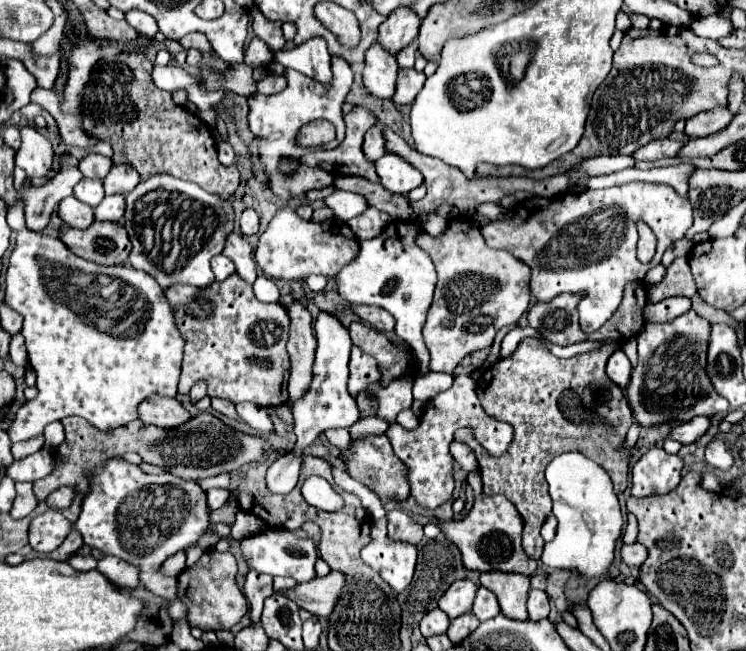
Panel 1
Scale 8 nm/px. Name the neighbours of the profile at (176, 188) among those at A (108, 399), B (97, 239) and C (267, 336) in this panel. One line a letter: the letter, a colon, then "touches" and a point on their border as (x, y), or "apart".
A: touches (147, 273)
B: touches (129, 239)
C: touches (190, 284)

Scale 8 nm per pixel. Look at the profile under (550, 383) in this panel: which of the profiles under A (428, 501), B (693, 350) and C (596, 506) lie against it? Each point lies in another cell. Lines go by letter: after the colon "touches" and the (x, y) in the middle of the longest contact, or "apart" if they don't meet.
A: touches (488, 416)
B: touches (630, 409)
C: touches (584, 456)

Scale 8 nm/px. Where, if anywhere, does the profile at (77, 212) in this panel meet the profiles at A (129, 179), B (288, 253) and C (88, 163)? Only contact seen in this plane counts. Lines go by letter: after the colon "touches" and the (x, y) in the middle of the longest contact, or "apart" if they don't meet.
A: apart
B: apart
C: apart

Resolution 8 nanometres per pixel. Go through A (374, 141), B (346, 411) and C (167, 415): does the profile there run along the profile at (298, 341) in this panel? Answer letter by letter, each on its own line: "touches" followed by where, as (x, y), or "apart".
A: apart
B: touches (311, 366)
C: apart

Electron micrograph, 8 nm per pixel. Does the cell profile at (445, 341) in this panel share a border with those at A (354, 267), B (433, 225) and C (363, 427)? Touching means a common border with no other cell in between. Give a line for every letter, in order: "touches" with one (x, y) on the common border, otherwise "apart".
A: touches (431, 297)
B: touches (441, 234)
C: apart

